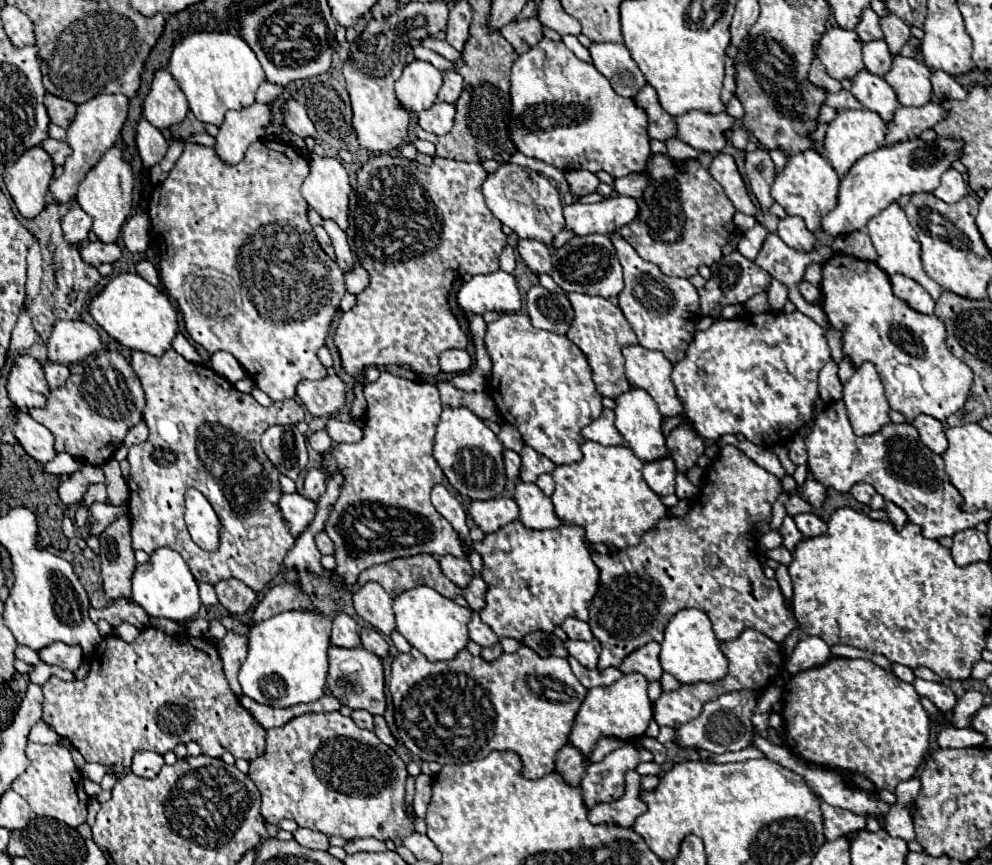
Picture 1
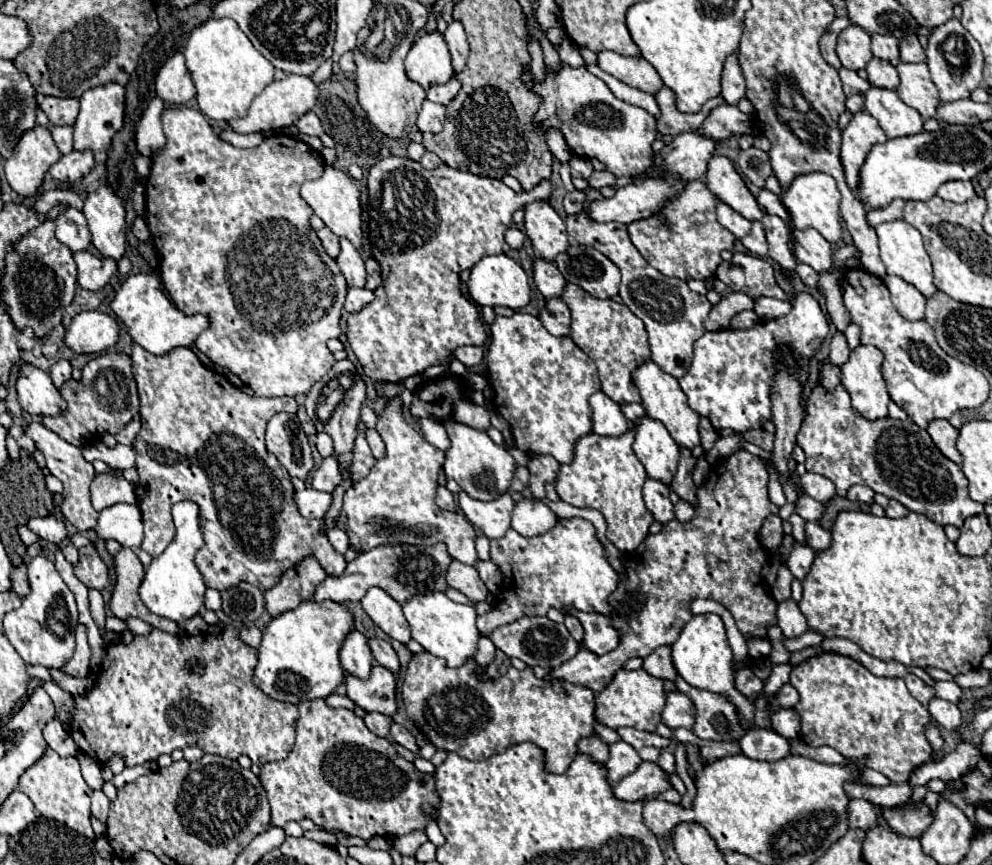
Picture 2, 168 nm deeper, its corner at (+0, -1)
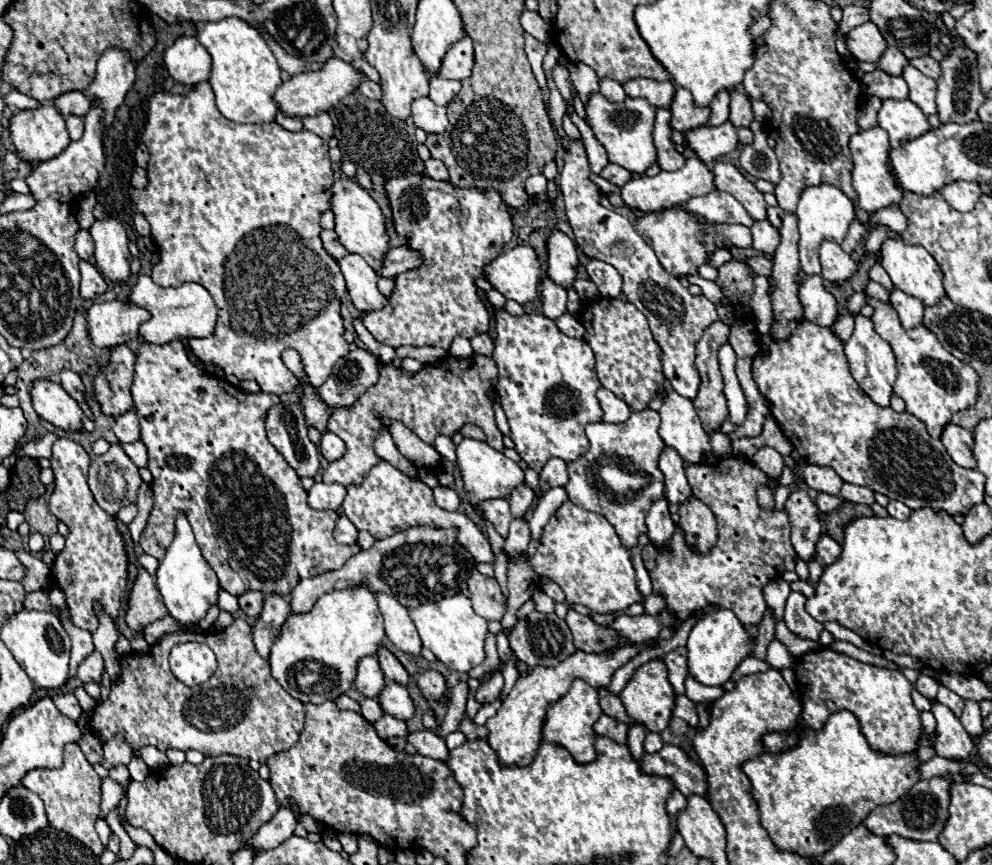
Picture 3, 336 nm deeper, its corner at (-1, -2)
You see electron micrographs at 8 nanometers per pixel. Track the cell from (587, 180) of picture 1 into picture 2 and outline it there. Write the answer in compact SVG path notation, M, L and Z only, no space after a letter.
M601 170L601 172L593 172L591 178L589 178L589 186L599 190L603 186L615 186L615 176L609 172L609 170Z

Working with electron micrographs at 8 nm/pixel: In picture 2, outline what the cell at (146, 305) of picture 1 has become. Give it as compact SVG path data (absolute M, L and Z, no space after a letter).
M153 270L129 276L113 298L111 308L115 316L129 328L133 342L143 346L151 354L167 354L167 350L175 346L193 346L195 338L209 326L209 318L205 314L187 316L173 304L161 290L159 278Z

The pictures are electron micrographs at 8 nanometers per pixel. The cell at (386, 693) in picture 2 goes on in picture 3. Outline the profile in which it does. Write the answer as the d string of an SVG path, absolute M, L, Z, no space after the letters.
M390 681L380 691L378 701L380 701L380 707L384 709L384 713L392 715L396 719L408 721L414 715L414 705L412 705L412 699L408 695L408 689L404 685L400 685L400 683Z

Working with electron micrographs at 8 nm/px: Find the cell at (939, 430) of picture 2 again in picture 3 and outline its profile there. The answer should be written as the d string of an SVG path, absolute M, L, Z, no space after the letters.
M948 423L942 431L940 441L944 443L944 447L954 463L958 463L960 467L976 469L976 461L972 459L972 451L970 451L970 447L972 447L970 431L966 431L964 427L958 427L954 423Z

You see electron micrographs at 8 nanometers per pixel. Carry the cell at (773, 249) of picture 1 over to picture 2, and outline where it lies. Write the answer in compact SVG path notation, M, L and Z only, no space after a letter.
M765 214L761 222L765 226L765 234L769 242L769 258L773 262L779 262L783 270L795 270L797 260L793 252L789 250L787 224L779 216L773 216L773 214Z

